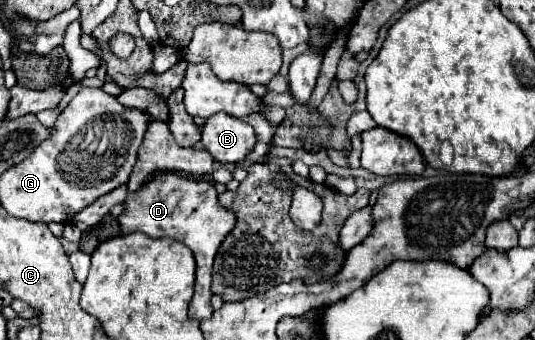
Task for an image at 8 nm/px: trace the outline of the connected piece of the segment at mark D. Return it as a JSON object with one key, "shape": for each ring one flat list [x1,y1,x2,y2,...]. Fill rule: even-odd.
{"shape":[[157,173,141,191,129,193,123,201,125,211,117,217,121,225,121,233,129,235,141,231,149,237,171,237,185,243,195,255,195,293,189,303,189,317,203,321,209,319,211,309,211,265,221,241,233,231,237,217,233,211,219,205,219,193,215,185,207,179,189,179,177,173]]}

